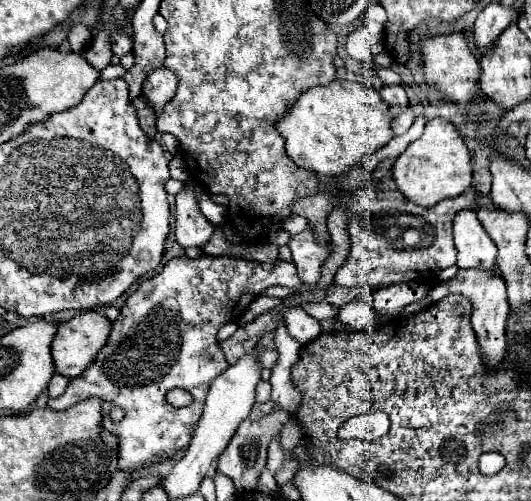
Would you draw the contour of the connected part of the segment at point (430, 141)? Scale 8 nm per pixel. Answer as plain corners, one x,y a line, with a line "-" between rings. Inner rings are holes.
436,117
426,123
422,137
412,141
406,151
396,159
392,175
398,189
410,201
422,207
432,207
446,197
456,197
472,183
472,157
468,143
460,135
456,125

